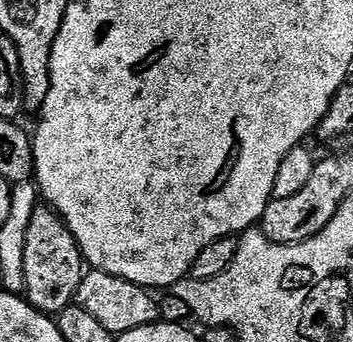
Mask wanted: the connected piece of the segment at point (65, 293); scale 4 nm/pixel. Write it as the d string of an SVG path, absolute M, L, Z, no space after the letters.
M41 206L30 216L26 224L26 233L22 236L22 284L26 287L24 299L36 310L47 314L57 314L75 303L80 282L84 275L84 261L82 251L64 218L58 215L53 208Z

